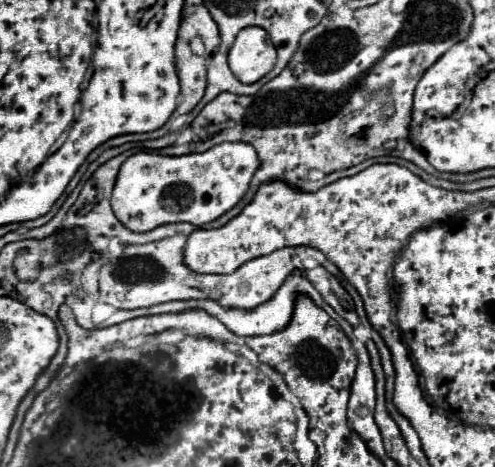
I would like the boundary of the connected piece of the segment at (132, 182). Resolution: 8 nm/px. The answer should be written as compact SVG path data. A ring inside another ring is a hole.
M226 141L204 153L182 156L140 151L130 155L120 167L110 199L112 211L128 229L136 233L178 221L188 221L196 227L202 227L238 205L260 165L262 163L256 149L242 141Z

